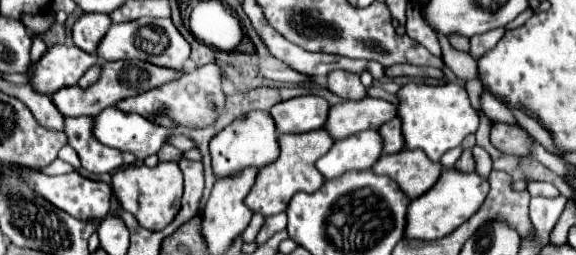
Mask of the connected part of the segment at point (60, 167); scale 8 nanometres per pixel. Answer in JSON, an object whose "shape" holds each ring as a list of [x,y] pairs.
{"shape":[[[55,159],[51,165],[47,165],[43,169],[37,169],[37,171],[45,173],[45,175],[65,175],[65,173],[71,173],[73,167],[69,163],[65,163],[65,161],[61,161],[61,159]]]}

